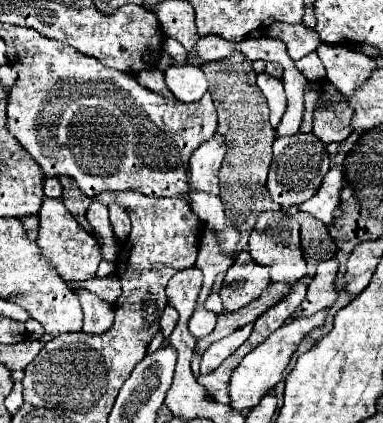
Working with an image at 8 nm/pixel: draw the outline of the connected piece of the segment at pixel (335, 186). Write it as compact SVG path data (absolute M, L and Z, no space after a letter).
M357 131L357 133L351 133L345 143L341 143L341 153L335 155L335 167L331 167L329 173L325 175L325 181L321 183L321 189L317 189L317 193L315 193L309 201L297 205L299 211L311 213L313 217L317 217L319 221L323 221L325 225L333 221L333 211L337 209L339 199L341 199L339 193L341 193L341 189L345 187L343 167L341 167L341 165L343 165L345 153L353 147L353 143L355 143L359 137L361 137L361 133Z

